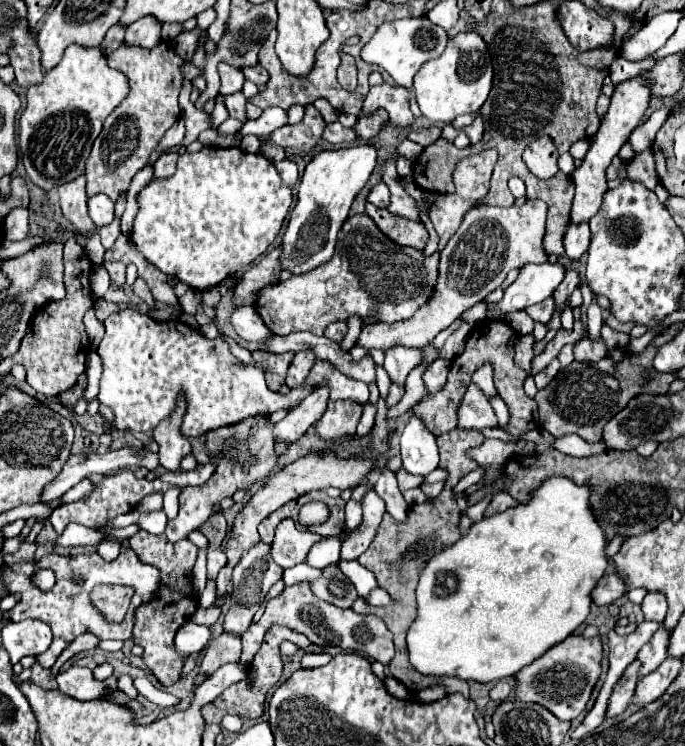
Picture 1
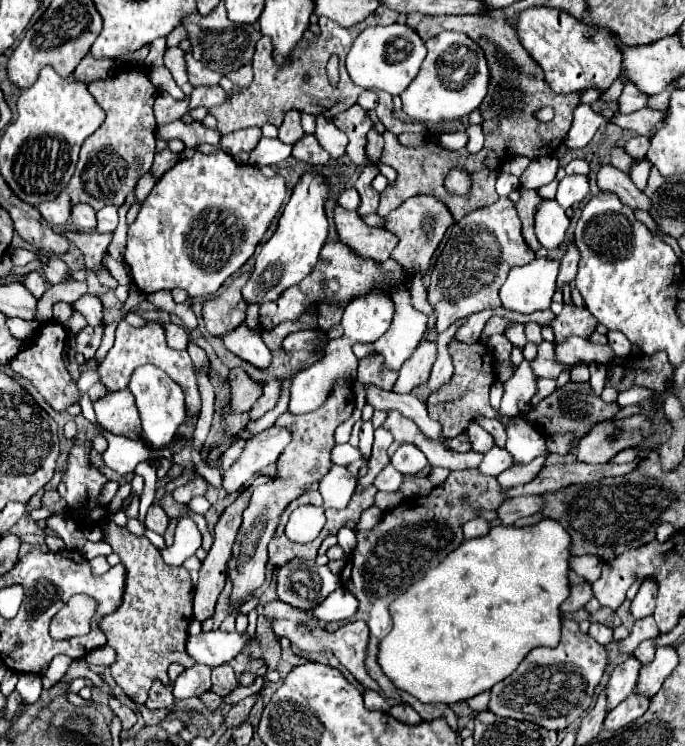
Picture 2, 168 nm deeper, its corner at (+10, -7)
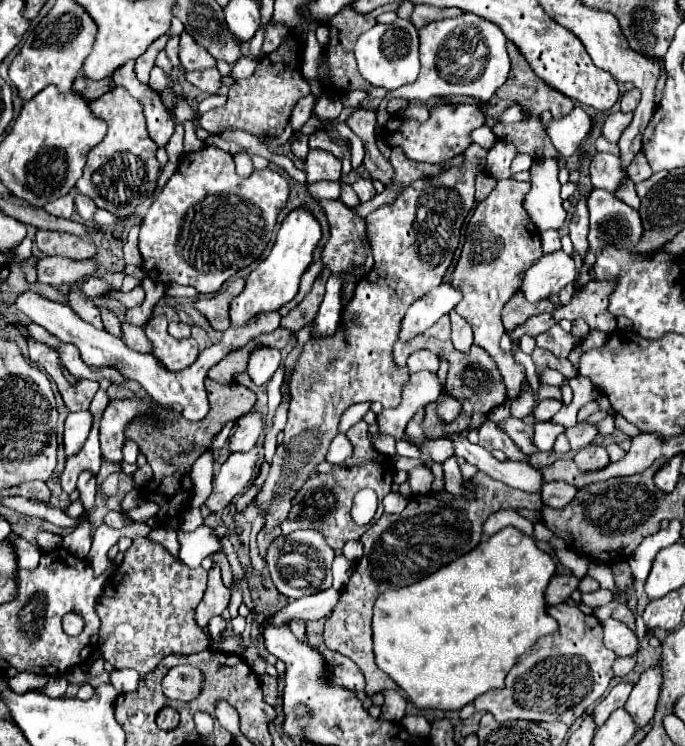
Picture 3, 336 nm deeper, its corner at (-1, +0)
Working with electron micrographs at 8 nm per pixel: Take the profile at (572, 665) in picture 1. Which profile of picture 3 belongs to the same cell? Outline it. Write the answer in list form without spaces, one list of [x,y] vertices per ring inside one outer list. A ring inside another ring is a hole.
[[[559,604],[549,606],[547,610],[559,622],[559,638],[539,638],[539,642],[519,658],[519,662],[507,674],[505,690],[489,690],[475,700],[477,710],[487,710],[499,722],[507,720],[551,720],[571,726],[589,706],[593,706],[609,688],[613,678],[613,662],[617,660],[613,650],[607,650],[603,644],[603,628],[595,616],[585,616],[577,606]]]

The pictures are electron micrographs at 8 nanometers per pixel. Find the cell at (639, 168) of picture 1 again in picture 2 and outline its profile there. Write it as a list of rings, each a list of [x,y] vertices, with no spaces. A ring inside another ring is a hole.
[[[612,147],[610,151],[610,163],[618,169],[622,169],[624,173],[630,173],[630,163],[632,163],[632,157],[624,151],[624,147]]]

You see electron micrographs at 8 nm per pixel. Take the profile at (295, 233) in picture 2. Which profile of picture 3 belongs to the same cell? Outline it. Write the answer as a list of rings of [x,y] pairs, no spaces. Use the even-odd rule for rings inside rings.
[[[299,206],[297,210],[289,212],[289,216],[283,220],[277,232],[277,240],[271,248],[271,254],[257,264],[257,268],[247,276],[245,290],[231,300],[231,326],[241,326],[259,312],[279,310],[279,306],[293,300],[293,296],[299,290],[299,280],[311,264],[313,252],[321,236],[321,224],[307,206]]]

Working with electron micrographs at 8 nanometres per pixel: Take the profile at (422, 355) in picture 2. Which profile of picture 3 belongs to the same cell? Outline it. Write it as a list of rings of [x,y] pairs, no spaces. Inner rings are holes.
[[[417,350],[409,356],[407,360],[407,368],[409,372],[421,372],[421,370],[429,370],[429,372],[437,372],[439,368],[439,358],[431,352],[431,350]]]

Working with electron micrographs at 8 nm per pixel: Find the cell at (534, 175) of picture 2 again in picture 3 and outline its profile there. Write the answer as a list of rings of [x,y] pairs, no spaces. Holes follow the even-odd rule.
[[[497,142],[489,154],[487,154],[487,166],[485,166],[485,172],[493,178],[513,178],[517,181],[529,181],[531,180],[531,172],[529,170],[523,171],[517,174],[511,173],[509,166],[511,166],[511,160],[515,158],[517,154],[517,148],[515,144],[511,142]]]

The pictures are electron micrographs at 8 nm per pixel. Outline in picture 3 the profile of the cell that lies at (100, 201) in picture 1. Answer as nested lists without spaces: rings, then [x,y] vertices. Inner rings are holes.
[[[77,194],[77,196],[75,196],[75,210],[79,212],[79,216],[81,216],[83,220],[91,222],[97,206],[95,206],[95,202],[93,202],[91,198],[87,198],[87,196],[83,196],[83,194]]]

